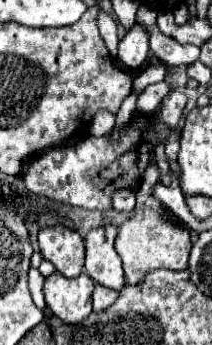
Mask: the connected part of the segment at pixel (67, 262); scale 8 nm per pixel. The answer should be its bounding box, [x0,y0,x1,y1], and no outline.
[38,225,84,277]

